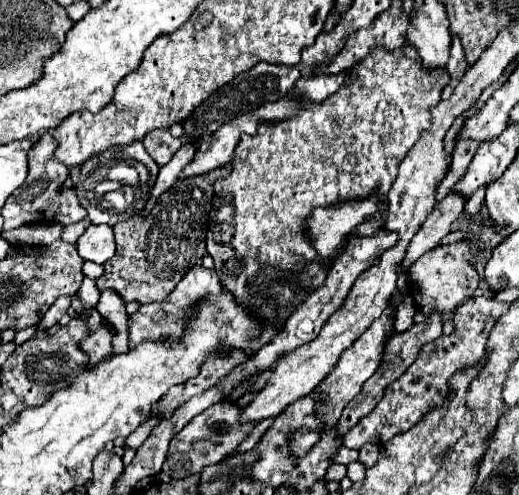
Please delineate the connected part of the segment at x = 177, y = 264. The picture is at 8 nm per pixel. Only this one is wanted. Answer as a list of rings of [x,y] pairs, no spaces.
[[[214,170],[208,174],[192,176],[178,180],[170,190],[166,190],[158,204],[154,206],[154,212],[148,218],[140,218],[140,214],[134,214],[134,218],[120,222],[114,226],[116,234],[116,256],[104,264],[104,274],[96,280],[96,286],[100,290],[112,288],[116,290],[124,302],[158,302],[164,300],[172,288],[182,280],[182,276],[194,268],[196,264],[202,264],[202,256],[206,254],[206,230],[208,230],[208,214],[212,208],[212,184],[222,176],[222,170]]]

